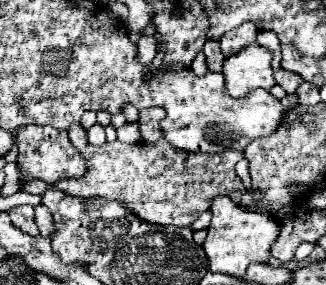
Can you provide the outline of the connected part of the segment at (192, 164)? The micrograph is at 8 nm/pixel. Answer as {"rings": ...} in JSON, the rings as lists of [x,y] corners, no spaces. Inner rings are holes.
{"rings":[[[80,124],[68,128],[72,146],[86,158],[88,172],[84,178],[55,183],[59,190],[72,196],[104,196],[122,202],[128,210],[154,224],[192,226],[192,222],[210,208],[216,196],[228,196],[240,204],[244,184],[234,172],[234,164],[244,158],[244,152],[224,150],[222,154],[196,154],[172,148],[166,140],[156,144],[124,144],[120,140],[94,146],[88,142]]]}

